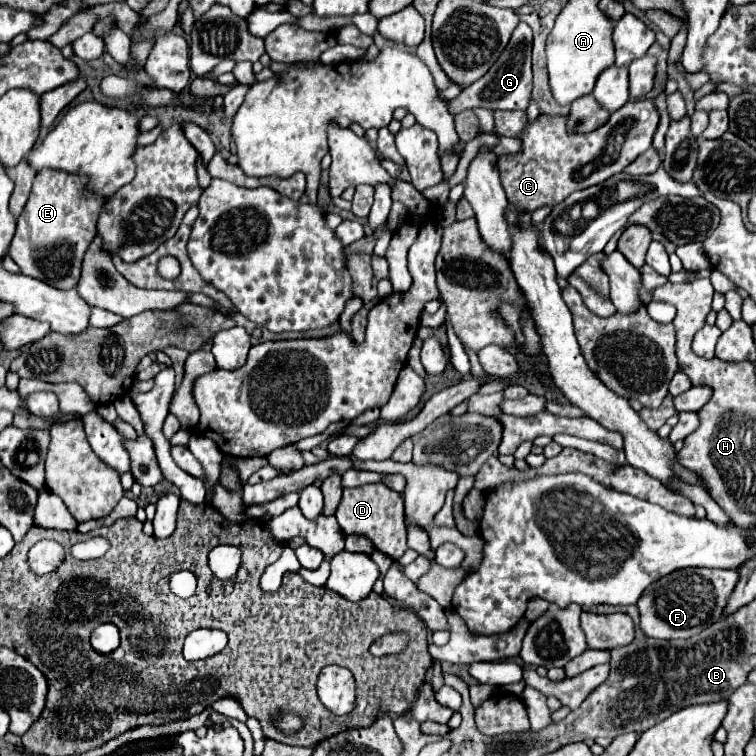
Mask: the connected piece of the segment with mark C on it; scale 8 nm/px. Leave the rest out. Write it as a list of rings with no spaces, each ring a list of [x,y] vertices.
[[[652,100],[626,102],[624,108],[612,112],[610,122],[586,134],[568,134],[566,116],[540,114],[534,122],[528,122],[524,110],[494,112],[494,134],[498,138],[510,136],[522,140],[518,154],[498,158],[498,172],[510,206],[518,212],[534,212],[540,206],[556,206],[576,190],[602,184],[650,148],[656,128],[658,112]]]

